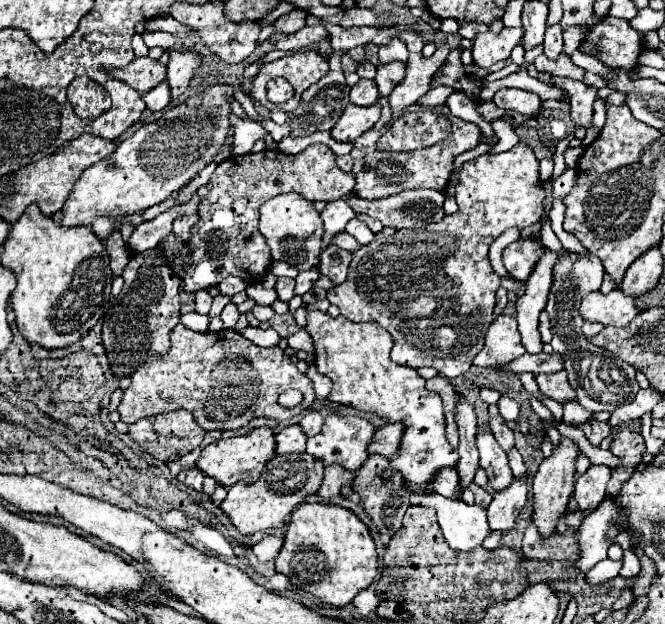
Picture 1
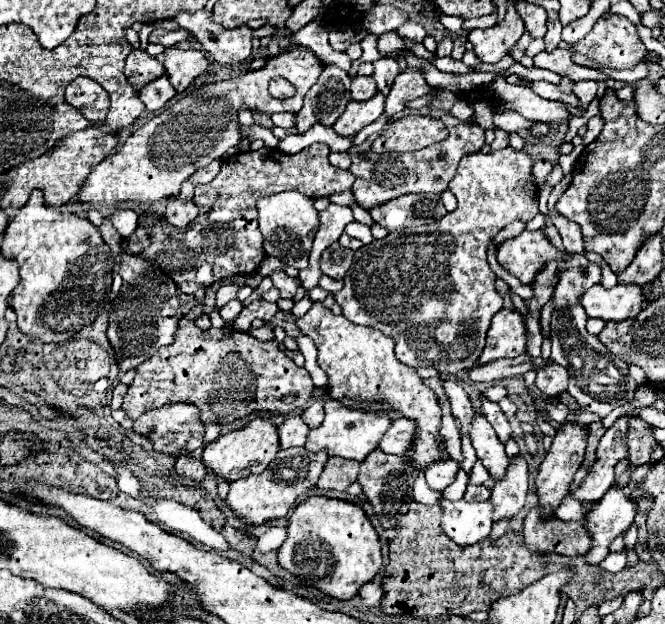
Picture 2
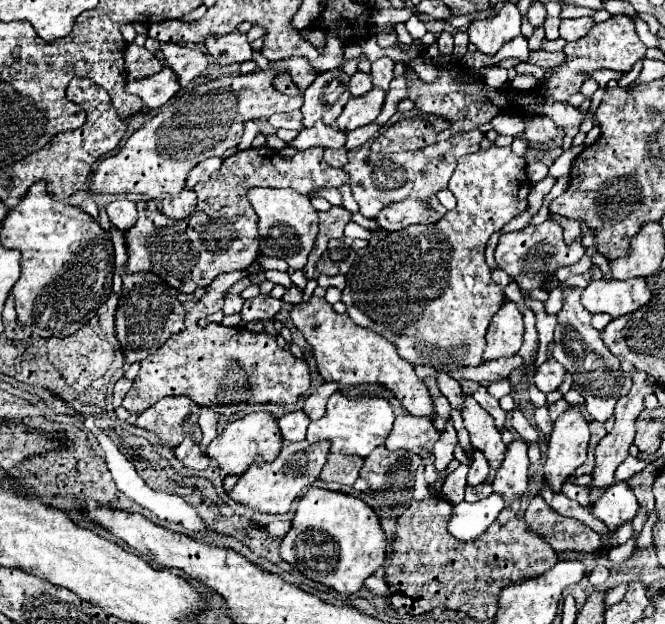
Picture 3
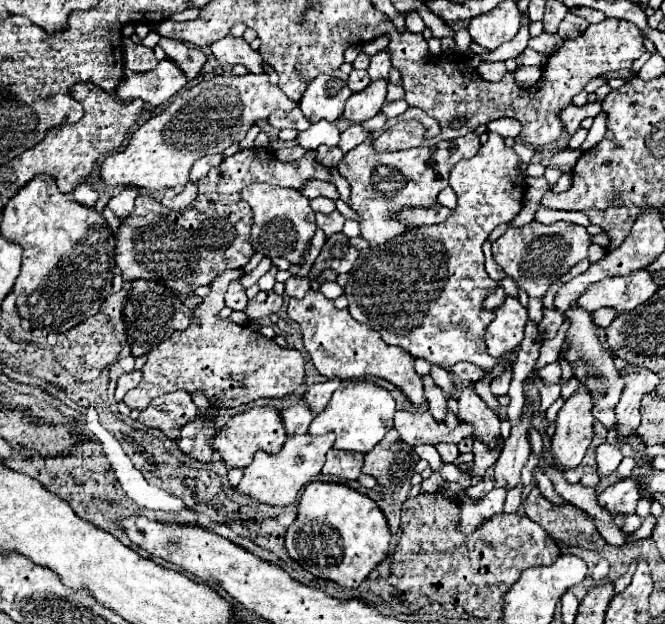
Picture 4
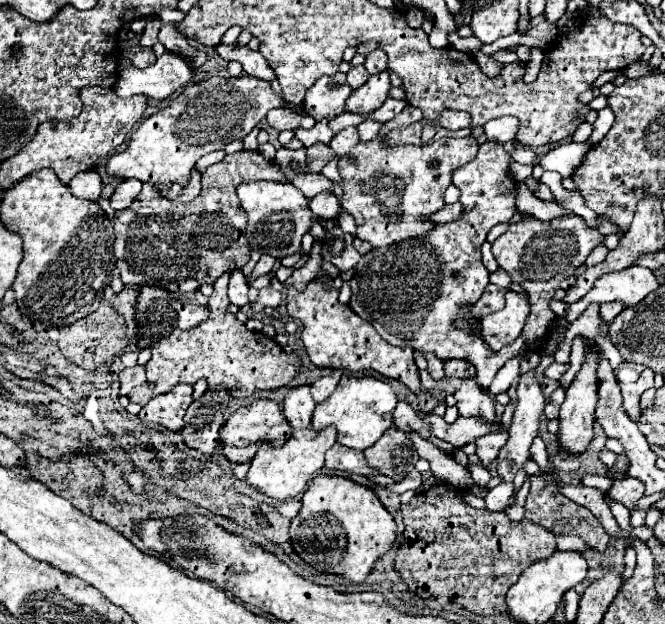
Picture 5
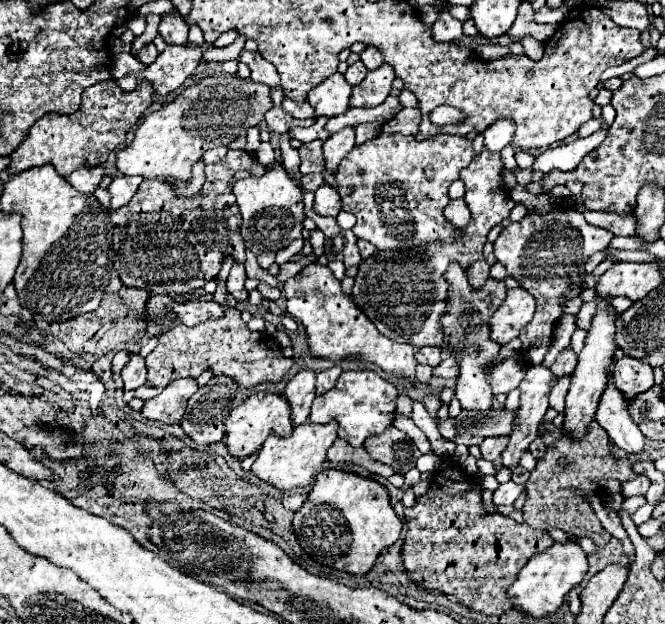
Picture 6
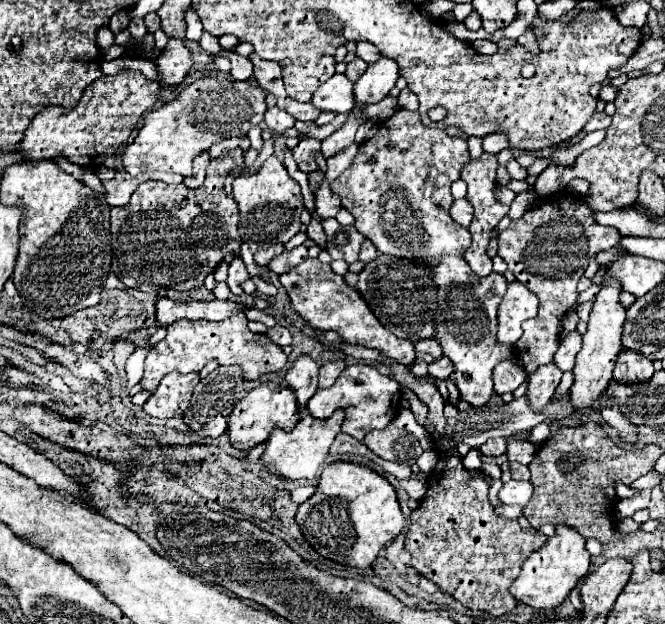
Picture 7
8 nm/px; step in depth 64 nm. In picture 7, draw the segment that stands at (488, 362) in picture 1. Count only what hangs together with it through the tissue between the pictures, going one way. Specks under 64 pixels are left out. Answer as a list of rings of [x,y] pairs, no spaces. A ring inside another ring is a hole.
[[[508,282],[508,292],[504,294],[498,308],[498,334],[496,338],[514,346],[514,342],[522,336],[522,322],[534,318],[538,312],[538,296],[524,288],[522,282]]]

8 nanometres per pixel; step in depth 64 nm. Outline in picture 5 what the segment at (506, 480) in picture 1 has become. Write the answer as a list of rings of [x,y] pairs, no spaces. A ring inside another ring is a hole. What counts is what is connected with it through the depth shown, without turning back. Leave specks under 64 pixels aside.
[[[464,378],[460,388],[454,392],[454,398],[458,402],[460,416],[484,416],[484,420],[496,420],[494,400],[488,390],[476,382],[476,378]]]

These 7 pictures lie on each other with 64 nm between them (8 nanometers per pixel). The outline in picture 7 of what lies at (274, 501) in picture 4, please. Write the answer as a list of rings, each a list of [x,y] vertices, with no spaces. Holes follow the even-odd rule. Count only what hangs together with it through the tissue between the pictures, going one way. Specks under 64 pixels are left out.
[[[344,408],[336,410],[336,414],[332,414],[328,420],[320,420],[320,418],[314,418],[314,416],[304,416],[292,432],[276,428],[276,432],[272,432],[268,442],[266,442],[266,452],[262,454],[262,460],[268,464],[270,470],[274,470],[282,478],[312,480],[312,478],[316,478],[324,458],[328,456],[330,444],[332,444],[334,436],[340,432],[342,422],[344,422]]]

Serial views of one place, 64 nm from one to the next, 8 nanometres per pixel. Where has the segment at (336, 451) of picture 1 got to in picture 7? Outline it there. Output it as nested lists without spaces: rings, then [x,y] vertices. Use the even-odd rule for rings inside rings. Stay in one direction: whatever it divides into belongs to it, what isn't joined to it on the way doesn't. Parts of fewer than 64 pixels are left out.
[[[352,364],[338,376],[338,380],[330,388],[318,390],[312,396],[312,400],[308,400],[308,410],[312,416],[328,418],[336,408],[344,408],[346,420],[342,424],[342,432],[362,440],[370,430],[386,428],[392,422],[392,418],[400,408],[400,400],[402,394],[400,394],[400,384],[396,380],[380,374],[374,366]]]

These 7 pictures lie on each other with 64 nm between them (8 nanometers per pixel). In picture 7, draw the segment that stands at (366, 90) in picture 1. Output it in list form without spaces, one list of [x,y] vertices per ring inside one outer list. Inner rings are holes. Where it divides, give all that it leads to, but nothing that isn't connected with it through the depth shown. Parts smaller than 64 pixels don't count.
[[[354,58],[352,62],[348,62],[346,76],[348,76],[352,82],[356,82],[356,80],[358,80],[358,78],[364,74],[366,66],[368,66],[368,64],[364,64],[364,60],[360,60],[360,58]]]

